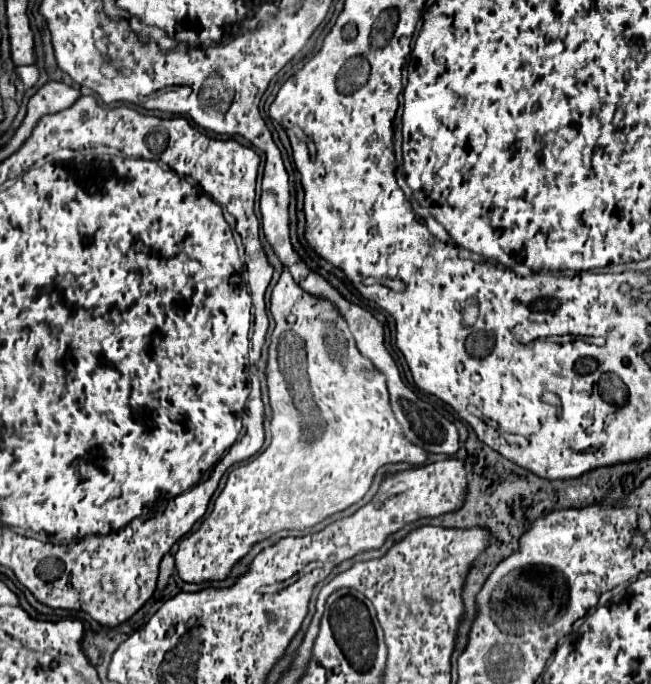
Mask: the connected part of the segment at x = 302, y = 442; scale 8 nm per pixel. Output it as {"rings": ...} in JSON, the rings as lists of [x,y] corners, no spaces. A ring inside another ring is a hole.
{"rings":[[[283,270],[279,282],[275,284],[273,288],[273,294],[271,294],[271,314],[273,314],[273,320],[275,321],[275,328],[271,334],[270,343],[268,346],[267,357],[267,385],[269,394],[269,405],[272,411],[271,418],[271,435],[272,441],[269,448],[259,454],[257,458],[253,458],[251,462],[239,466],[239,468],[233,468],[229,478],[227,478],[227,484],[223,488],[223,492],[217,496],[215,500],[215,508],[213,512],[203,520],[203,524],[199,526],[199,530],[195,530],[191,536],[183,538],[183,544],[179,544],[179,552],[177,552],[177,558],[175,558],[175,564],[177,564],[177,572],[179,576],[185,580],[185,582],[205,582],[205,580],[223,580],[231,566],[243,558],[249,548],[259,542],[259,540],[265,540],[269,538],[273,532],[277,530],[305,530],[305,528],[311,528],[315,524],[319,524],[321,520],[325,520],[327,516],[335,514],[335,512],[341,512],[345,510],[345,498],[347,498],[347,508],[355,502],[359,502],[365,492],[369,490],[371,486],[371,480],[375,476],[375,472],[389,464],[389,462],[407,462],[411,466],[419,466],[425,462],[427,458],[427,452],[423,452],[419,446],[411,444],[409,440],[405,440],[405,436],[401,434],[401,428],[397,426],[397,420],[393,418],[393,412],[391,412],[391,406],[389,406],[389,394],[387,394],[387,388],[385,388],[385,378],[381,378],[381,372],[375,370],[375,366],[359,354],[355,342],[353,342],[353,336],[349,334],[349,328],[345,326],[345,320],[337,314],[337,310],[333,310],[333,306],[329,306],[325,300],[317,300],[309,294],[303,294],[303,290],[293,282],[291,274],[287,270]]]}

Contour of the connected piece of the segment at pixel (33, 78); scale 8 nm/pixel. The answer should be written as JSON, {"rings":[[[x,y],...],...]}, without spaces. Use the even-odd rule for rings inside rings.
{"rings":[[[15,66],[15,74],[19,76],[19,80],[21,80],[27,88],[31,88],[31,86],[37,82],[37,78],[39,78],[39,72],[37,72],[35,66]]]}

